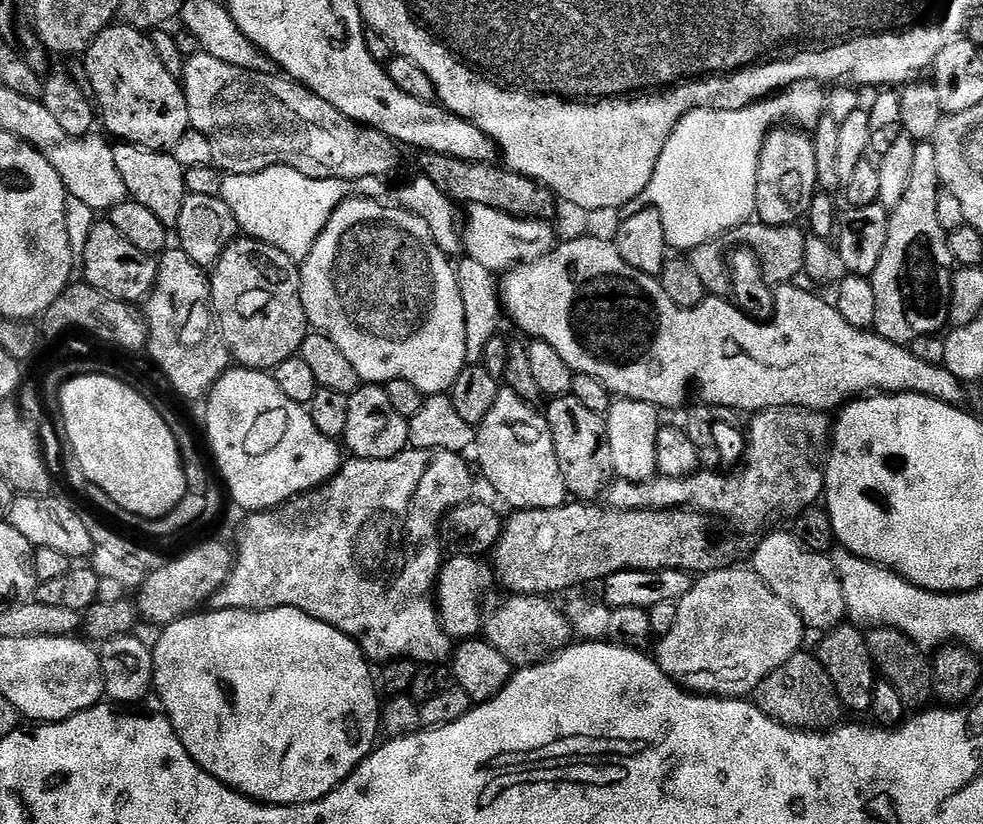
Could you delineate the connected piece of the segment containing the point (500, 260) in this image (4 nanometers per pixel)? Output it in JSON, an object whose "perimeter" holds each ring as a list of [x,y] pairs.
{"perimeter":[[[481,204],[467,205],[468,221],[462,224],[462,248],[466,256],[484,266],[493,274],[503,274],[519,264],[542,258],[552,251],[558,237],[552,233],[553,225],[542,220],[524,220]]]}

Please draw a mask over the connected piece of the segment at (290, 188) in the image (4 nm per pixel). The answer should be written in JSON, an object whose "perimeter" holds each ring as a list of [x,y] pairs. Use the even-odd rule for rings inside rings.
{"perimeter":[[[279,164],[261,172],[224,176],[220,199],[230,206],[237,229],[245,237],[261,240],[297,262],[304,261],[318,234],[330,222],[334,210],[343,200],[353,198],[384,198],[388,188],[380,178],[371,180],[335,180],[310,178],[293,168]]]}

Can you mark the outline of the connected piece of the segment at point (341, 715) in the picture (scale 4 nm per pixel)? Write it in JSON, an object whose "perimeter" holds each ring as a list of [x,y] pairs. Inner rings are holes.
{"perimeter":[[[221,608],[197,611],[191,616],[183,616],[161,631],[160,641],[152,654],[152,661],[154,662],[152,683],[155,695],[160,695],[160,704],[164,707],[161,708],[163,715],[168,717],[176,732],[176,737],[180,739],[182,746],[186,746],[190,758],[194,758],[194,762],[199,768],[206,770],[206,774],[210,774],[226,787],[233,788],[235,792],[250,797],[257,804],[287,806],[309,804],[326,798],[373,752],[374,745],[377,743],[376,736],[378,737],[380,732],[382,700],[378,695],[378,684],[374,679],[373,665],[363,650],[350,637],[342,634],[342,630],[321,620],[310,618],[310,614],[302,610]]]}

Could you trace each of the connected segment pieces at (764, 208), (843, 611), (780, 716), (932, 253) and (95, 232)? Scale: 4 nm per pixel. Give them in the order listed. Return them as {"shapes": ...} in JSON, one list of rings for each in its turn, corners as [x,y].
{"shapes":[[[[792,126],[773,127],[764,137],[758,158],[756,216],[759,223],[786,228],[803,221],[807,217],[810,202],[818,195],[817,174],[818,166],[811,139]]],[[[791,531],[771,532],[757,546],[756,553],[752,556],[752,564],[750,563],[751,571],[757,572],[762,582],[766,582],[766,586],[770,586],[770,590],[774,590],[778,598],[786,601],[804,619],[809,629],[827,630],[845,623],[848,607],[842,594],[840,575],[831,559],[825,554],[804,548]]],[[[808,650],[796,652],[790,662],[782,662],[774,674],[762,678],[754,693],[754,703],[770,719],[797,730],[827,729],[833,723],[832,716],[842,712],[841,702],[832,689],[830,678],[824,673],[819,660]]],[[[917,143],[914,150],[914,164],[910,170],[910,186],[906,186],[902,202],[898,202],[898,206],[891,209],[888,218],[890,234],[886,234],[886,250],[882,250],[882,258],[878,258],[878,266],[870,278],[874,286],[876,311],[874,330],[882,338],[895,344],[908,346],[919,336],[943,333],[944,324],[949,323],[948,302],[952,297],[954,261],[948,245],[948,233],[942,230],[942,225],[938,222],[938,193],[941,188],[938,162],[931,143]]],[[[98,222],[90,230],[90,238],[86,238],[82,263],[84,263],[83,279],[86,283],[94,286],[102,294],[115,300],[122,300],[129,306],[135,305],[137,303],[135,300],[143,301],[147,297],[156,284],[156,275],[160,269],[157,257],[148,256],[142,250],[138,250],[138,246],[130,246],[130,242],[126,242],[126,238],[122,238],[122,234],[118,234],[118,230],[114,230],[114,226],[107,222]]]]}

